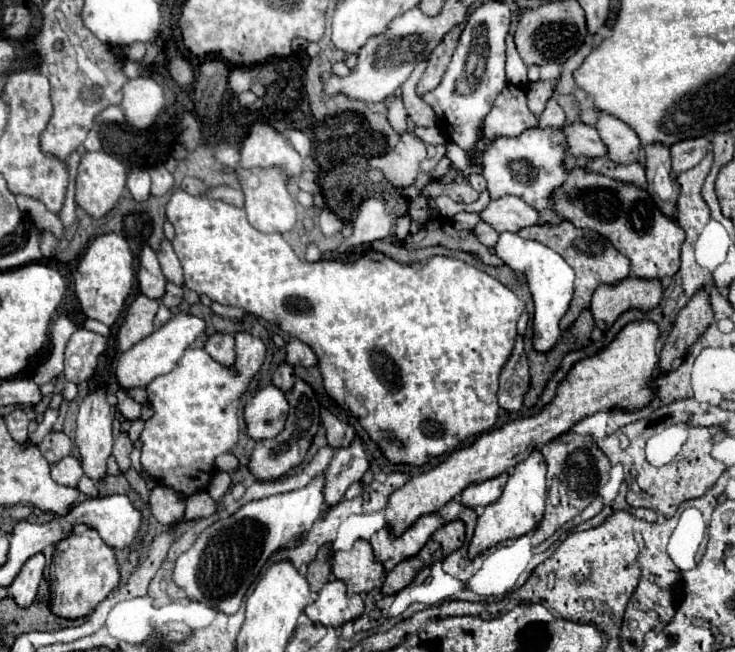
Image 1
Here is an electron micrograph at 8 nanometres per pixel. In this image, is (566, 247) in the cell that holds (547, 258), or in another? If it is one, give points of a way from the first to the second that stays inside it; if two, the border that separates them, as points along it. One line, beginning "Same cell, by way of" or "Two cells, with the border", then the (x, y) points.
Two cells, with the border (518, 233), (518, 236), (521, 236), (523, 239), (535, 240), (545, 244), (548, 248), (552, 248), (574, 269), (574, 293), (568, 309)

